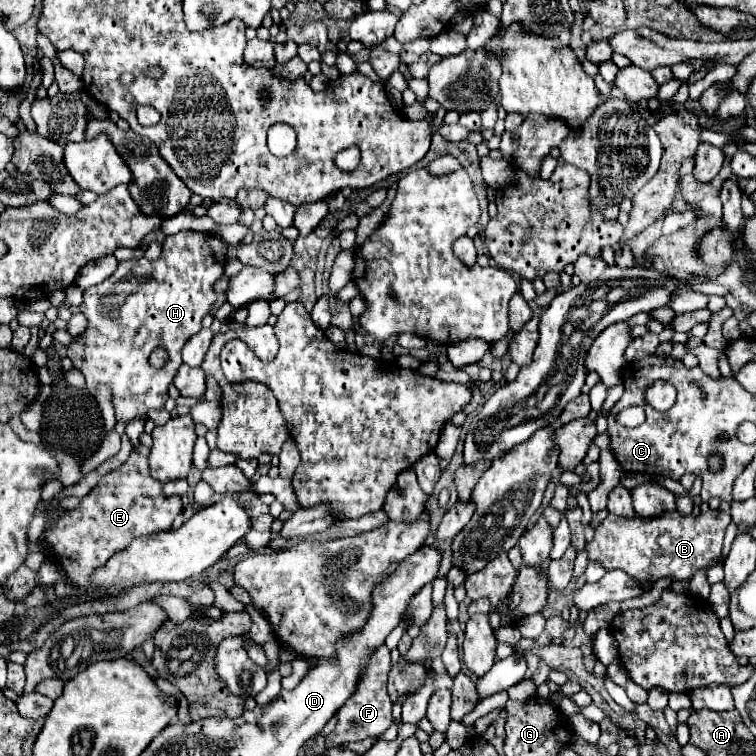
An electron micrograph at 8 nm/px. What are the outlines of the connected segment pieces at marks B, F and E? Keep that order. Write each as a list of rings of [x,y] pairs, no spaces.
[[[709,509],[697,517],[681,513],[663,513],[653,519],[625,519],[609,515],[595,531],[593,541],[587,543],[587,557],[605,569],[625,571],[645,587],[667,575],[673,575],[675,581],[687,581],[701,567],[719,561],[723,535],[729,523],[731,515],[721,509]]]
[[[379,645],[371,653],[353,697],[349,697],[349,701],[345,701],[345,705],[337,713],[337,727],[325,739],[327,747],[343,745],[347,741],[359,741],[359,739],[365,739],[369,735],[383,735],[389,729],[389,725],[391,725],[391,701],[389,701],[387,690],[387,679],[392,665],[390,650],[385,645]]]
[[[145,445],[131,451],[125,465],[105,475],[97,487],[81,499],[79,509],[67,511],[55,525],[51,525],[43,535],[47,547],[59,557],[67,579],[79,587],[91,585],[91,575],[95,569],[103,567],[109,557],[123,551],[133,539],[151,533],[171,529],[173,519],[183,511],[181,497],[165,497],[161,483],[153,481],[149,475],[149,449]]]

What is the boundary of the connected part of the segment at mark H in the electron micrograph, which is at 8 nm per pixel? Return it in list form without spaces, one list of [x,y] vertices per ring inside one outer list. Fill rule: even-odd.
[[[181,231],[171,235],[163,243],[163,253],[157,261],[149,259],[131,259],[121,261],[117,271],[103,283],[83,291],[83,303],[79,311],[87,317],[87,329],[79,339],[67,345],[67,357],[73,365],[83,371],[87,379],[87,389],[95,395],[97,385],[109,385],[113,397],[113,409],[117,421],[129,423],[133,419],[149,419],[151,409],[161,409],[169,399],[169,385],[179,369],[181,349],[191,335],[201,331],[201,321],[209,313],[217,295],[213,293],[213,283],[223,275],[227,245],[221,243],[215,235],[199,231]],[[155,347],[169,351],[169,361],[165,367],[155,369],[149,365],[149,355]]]

